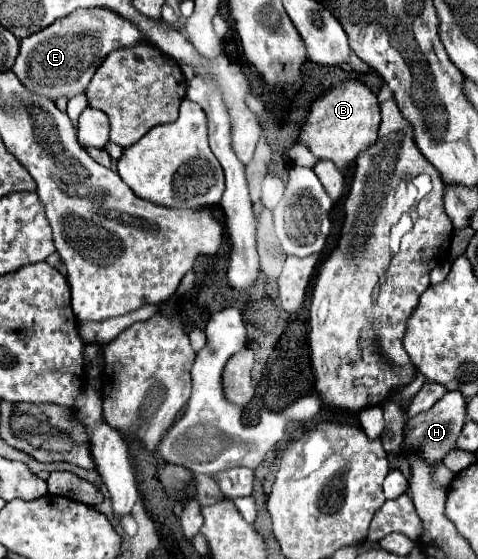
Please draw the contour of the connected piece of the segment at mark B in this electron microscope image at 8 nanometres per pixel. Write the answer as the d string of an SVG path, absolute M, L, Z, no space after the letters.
M343 81L313 103L307 121L301 127L297 143L309 147L317 161L333 161L335 167L343 171L357 161L359 153L367 151L367 147L371 147L377 141L377 127L379 103L375 93L371 93L359 81Z

